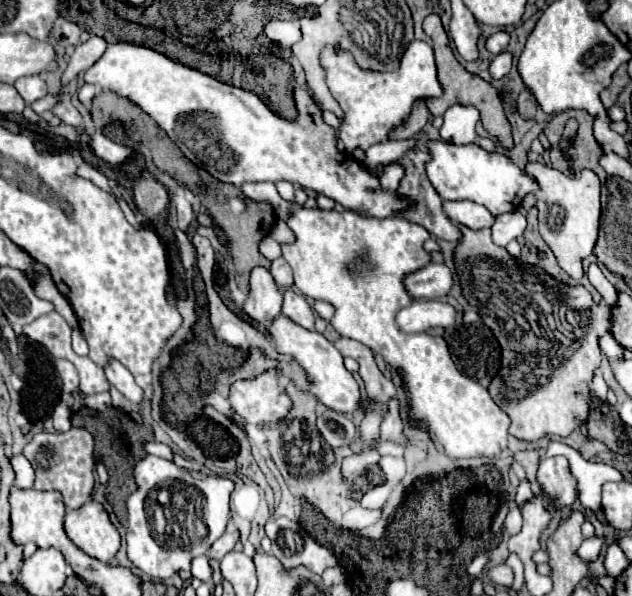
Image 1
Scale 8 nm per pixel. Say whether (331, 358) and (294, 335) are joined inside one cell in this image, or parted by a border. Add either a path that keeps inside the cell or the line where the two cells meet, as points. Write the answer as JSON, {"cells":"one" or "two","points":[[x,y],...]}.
{"cells":"one","points":[[308,351]]}

